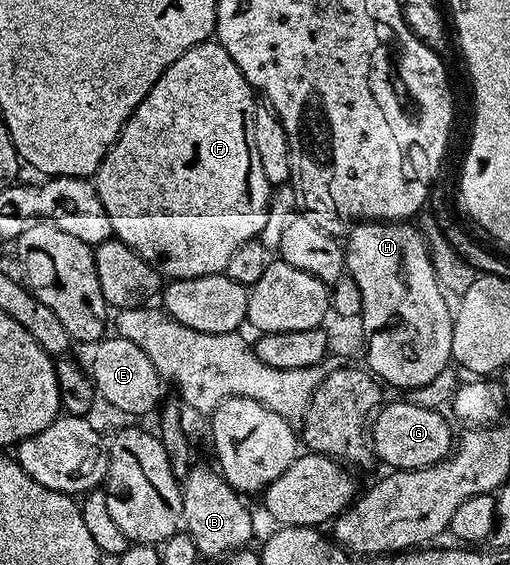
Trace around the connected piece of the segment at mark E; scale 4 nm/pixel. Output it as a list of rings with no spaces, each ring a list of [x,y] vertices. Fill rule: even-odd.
[[[105,337],[95,344],[92,355],[90,374],[92,382],[96,384],[96,393],[116,411],[124,415],[144,415],[147,411],[155,412],[161,406],[160,385],[162,378],[158,369],[151,364],[142,349],[119,337]]]

